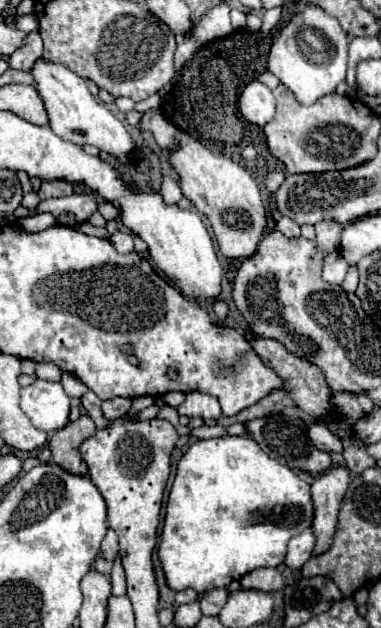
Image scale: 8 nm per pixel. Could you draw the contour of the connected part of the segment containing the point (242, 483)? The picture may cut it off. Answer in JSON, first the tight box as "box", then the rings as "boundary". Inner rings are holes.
{"box":[158,436,314,592],"boundary":[[[220,436],[194,442],[178,462],[176,478],[166,504],[166,518],[158,556],[168,580],[176,592],[194,588],[196,592],[226,588],[232,580],[264,568],[280,566],[286,558],[286,546],[296,532],[312,524],[314,510],[310,500],[310,484],[300,480],[290,468],[278,464],[250,436]]]}

